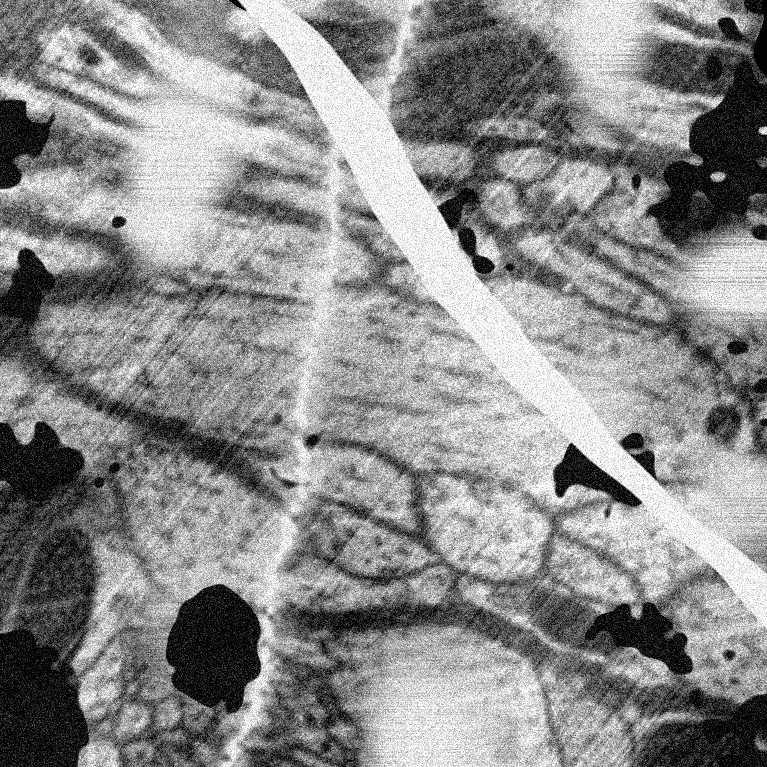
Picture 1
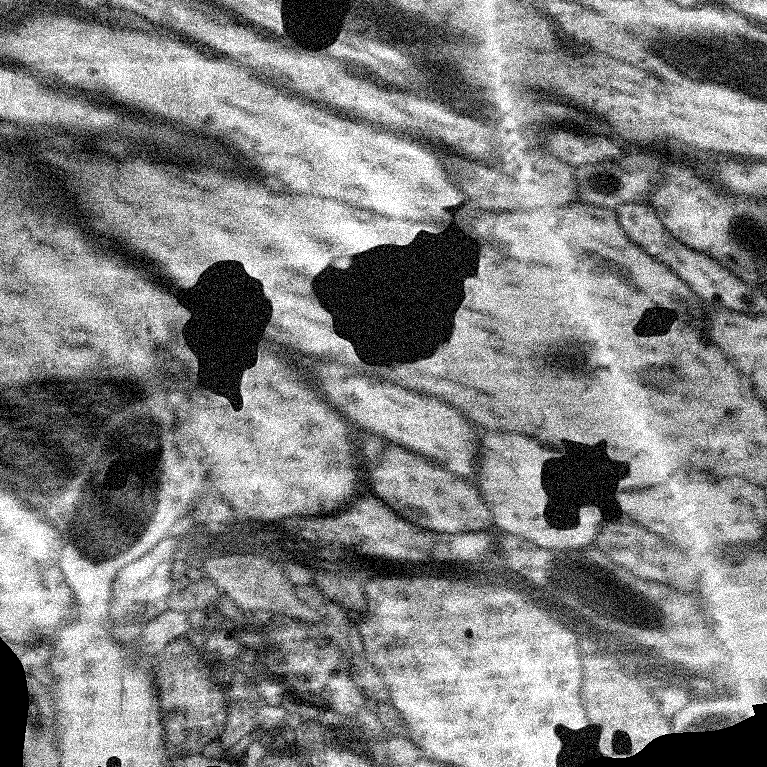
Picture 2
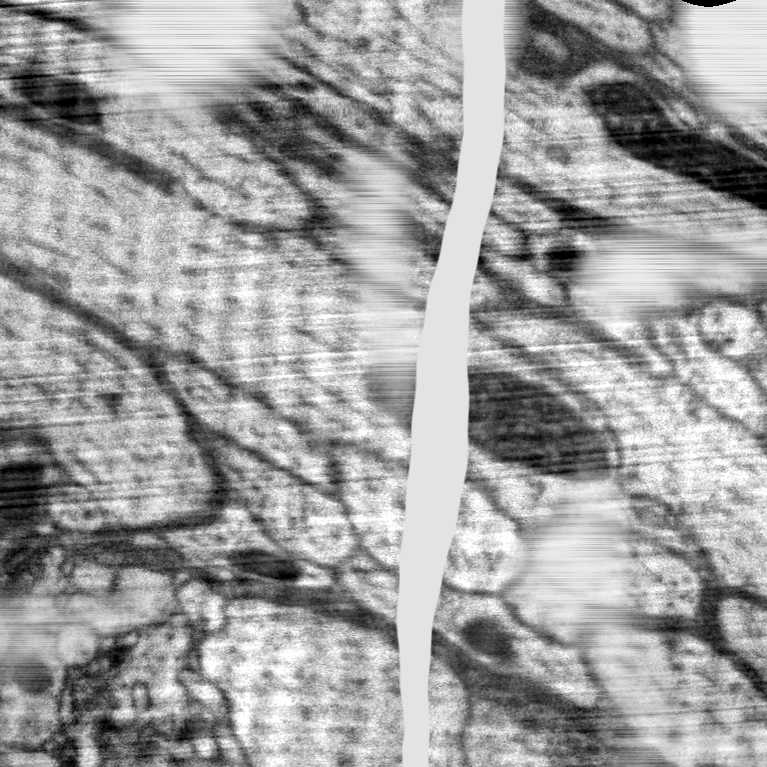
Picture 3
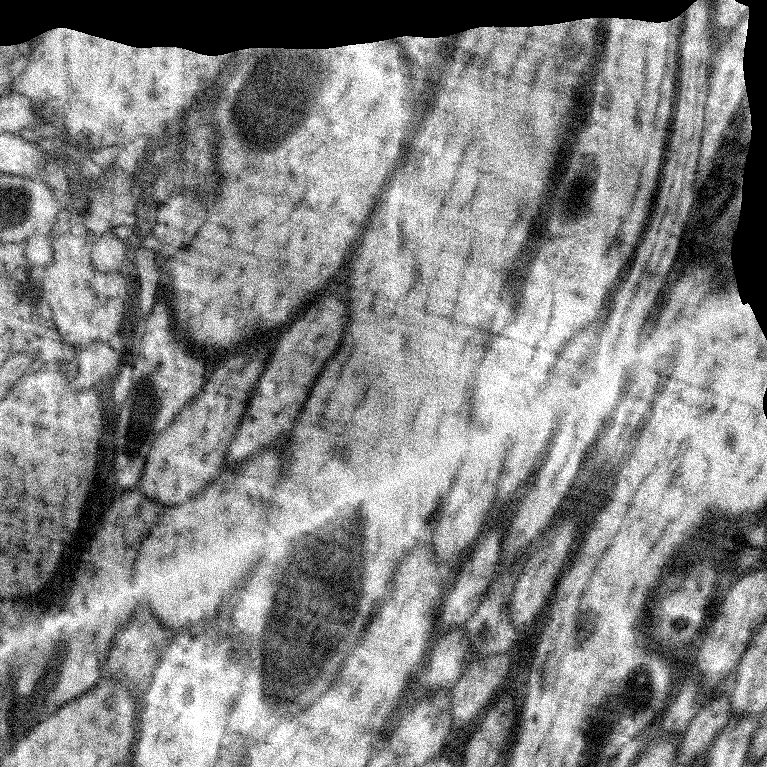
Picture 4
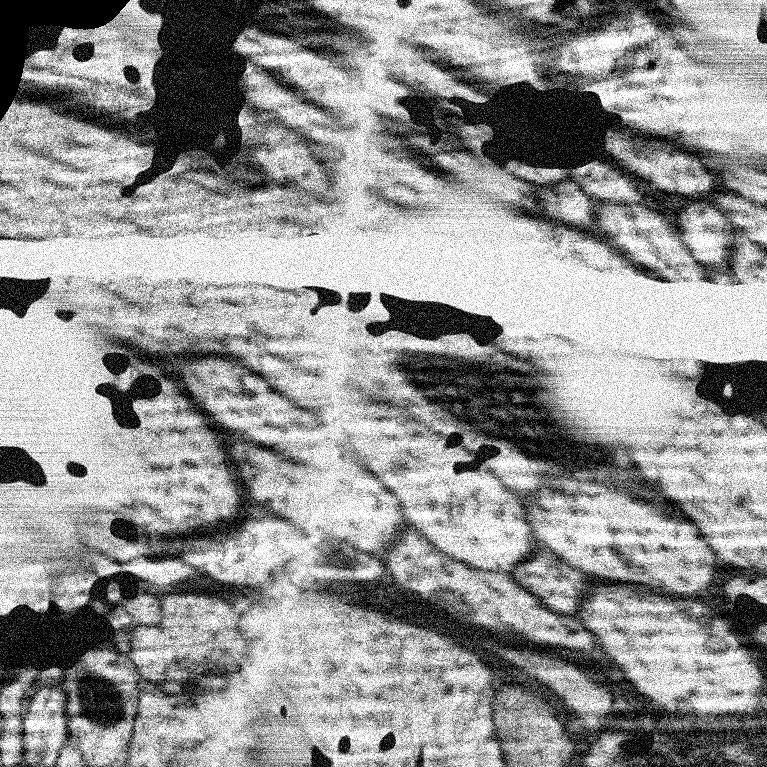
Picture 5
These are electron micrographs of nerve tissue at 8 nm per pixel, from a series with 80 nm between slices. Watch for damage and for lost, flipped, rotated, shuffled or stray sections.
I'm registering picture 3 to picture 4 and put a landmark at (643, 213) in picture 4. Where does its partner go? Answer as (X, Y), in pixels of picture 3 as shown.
(84, 34)

